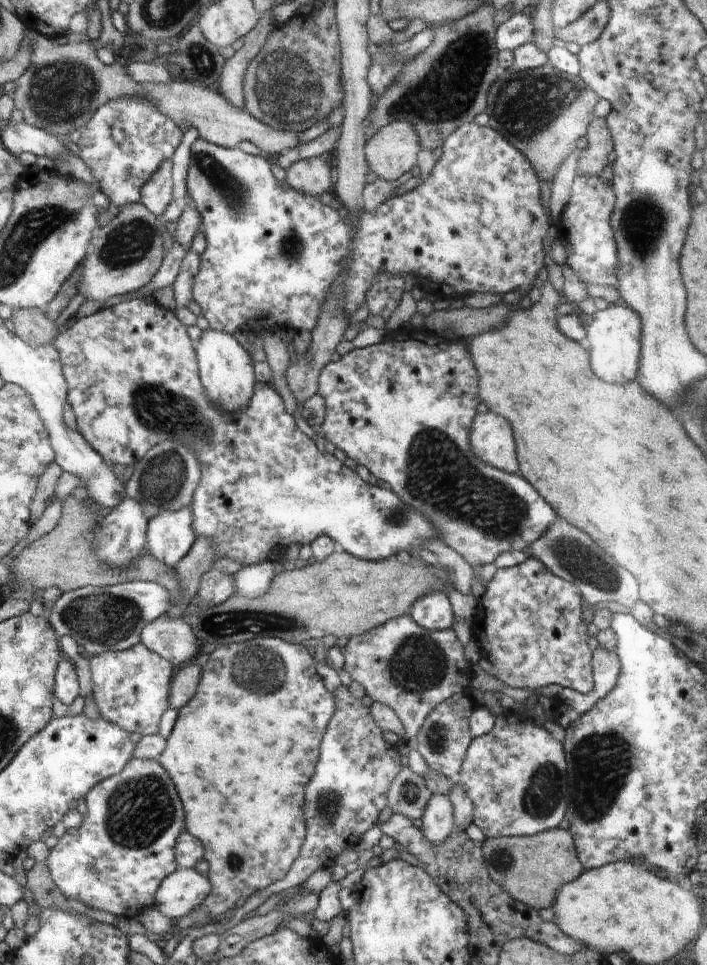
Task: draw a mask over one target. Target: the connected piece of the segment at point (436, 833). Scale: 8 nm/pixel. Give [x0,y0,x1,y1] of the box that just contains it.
[421,795,455,843]

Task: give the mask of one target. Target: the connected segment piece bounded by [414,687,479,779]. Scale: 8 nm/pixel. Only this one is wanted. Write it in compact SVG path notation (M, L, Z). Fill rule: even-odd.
M468 687L435 706L420 725L414 742L429 768L449 779L453 779L460 772L467 748L473 739L469 718L479 705L470 689Z

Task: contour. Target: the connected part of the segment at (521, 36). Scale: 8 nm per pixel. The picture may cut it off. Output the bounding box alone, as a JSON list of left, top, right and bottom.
[495,11,533,51]

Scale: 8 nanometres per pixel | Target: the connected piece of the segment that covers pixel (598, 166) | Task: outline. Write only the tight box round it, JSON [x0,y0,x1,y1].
[577,117,613,175]

